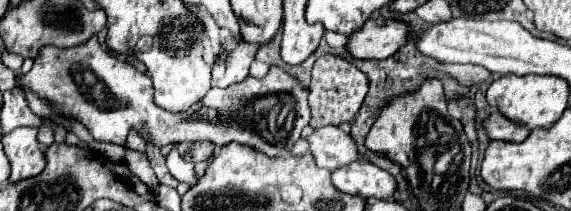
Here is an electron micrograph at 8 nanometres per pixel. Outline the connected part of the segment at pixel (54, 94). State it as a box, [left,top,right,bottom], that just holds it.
[17,36,311,156]

